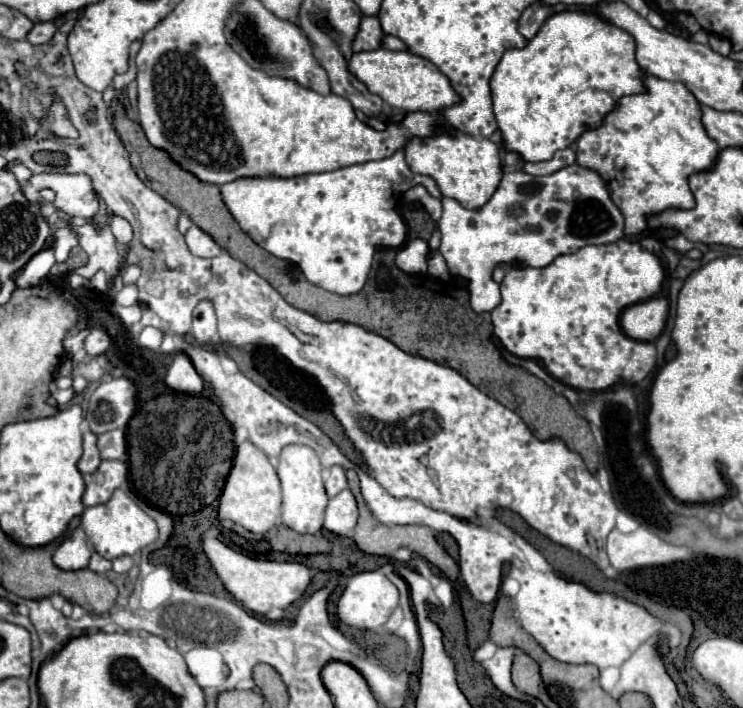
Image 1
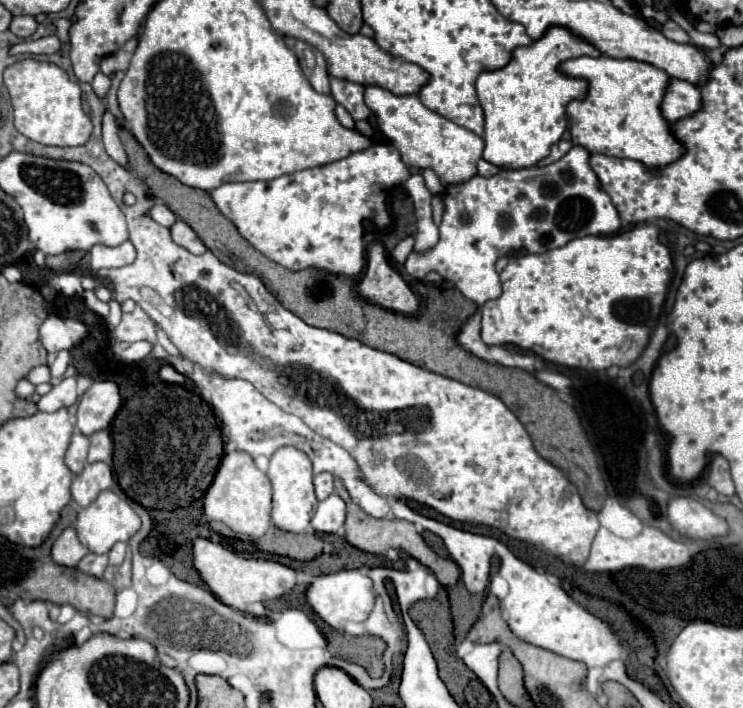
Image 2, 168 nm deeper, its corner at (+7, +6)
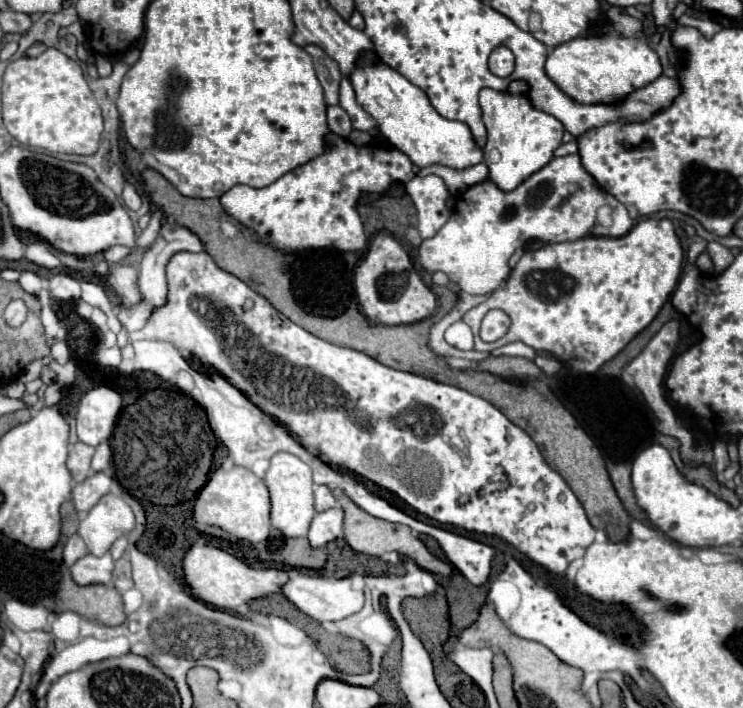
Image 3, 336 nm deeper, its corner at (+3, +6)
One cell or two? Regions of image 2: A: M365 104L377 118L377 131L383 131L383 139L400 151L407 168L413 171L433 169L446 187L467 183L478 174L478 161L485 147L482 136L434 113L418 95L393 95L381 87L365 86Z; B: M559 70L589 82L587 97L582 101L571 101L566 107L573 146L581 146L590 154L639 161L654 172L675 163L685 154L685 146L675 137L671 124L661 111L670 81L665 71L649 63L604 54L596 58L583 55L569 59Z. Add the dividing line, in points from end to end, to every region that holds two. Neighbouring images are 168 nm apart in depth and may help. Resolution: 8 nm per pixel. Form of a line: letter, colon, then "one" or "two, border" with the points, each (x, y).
A: one
B: one

